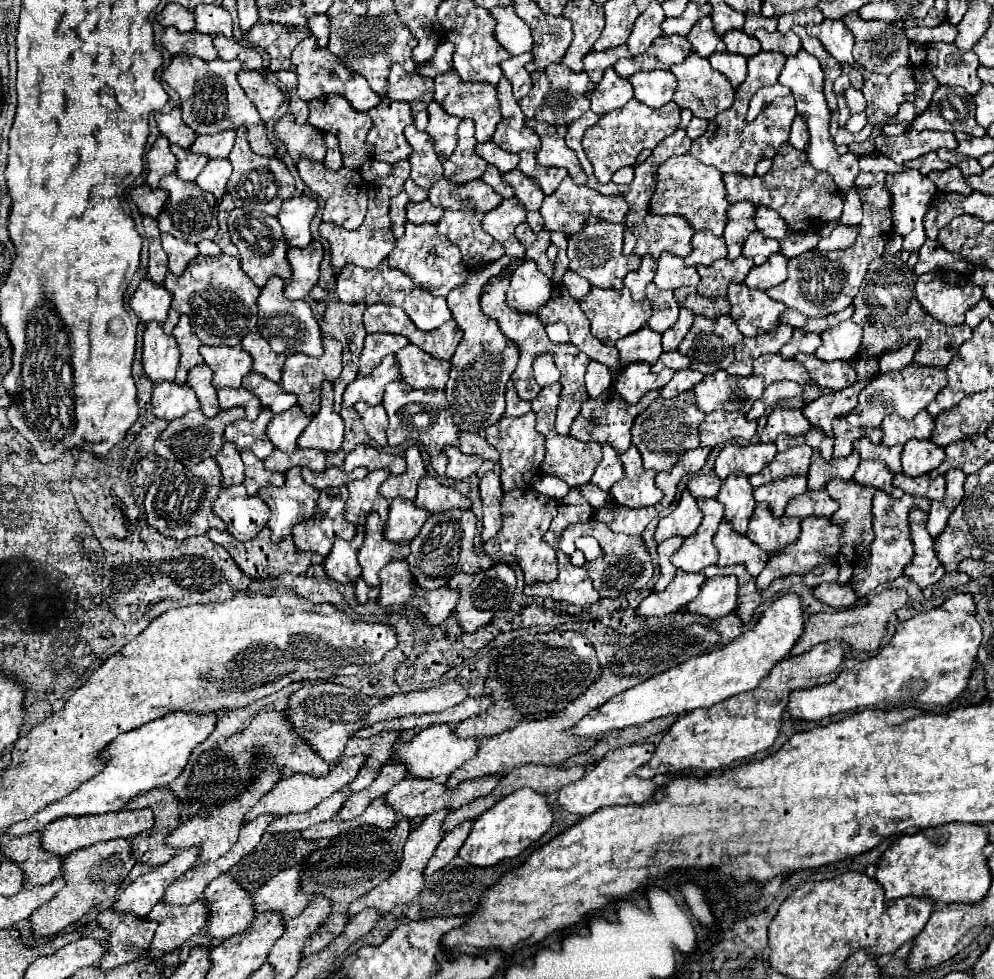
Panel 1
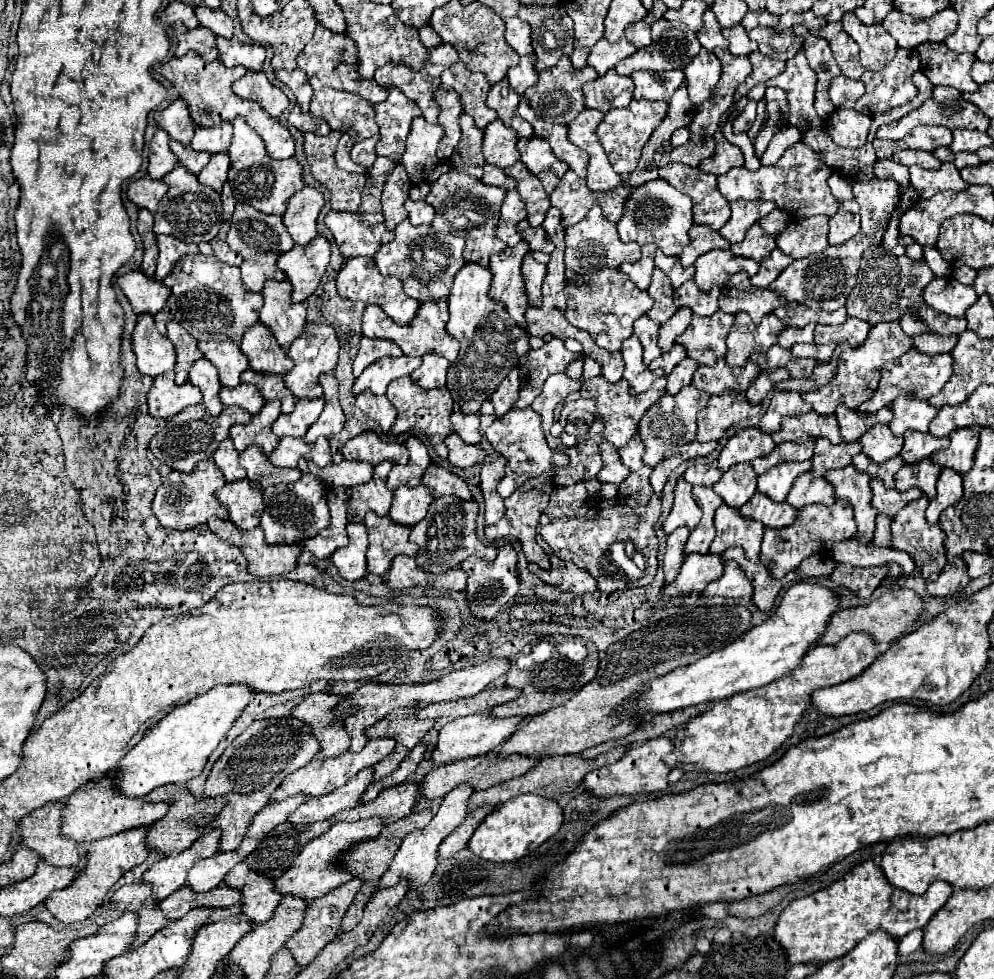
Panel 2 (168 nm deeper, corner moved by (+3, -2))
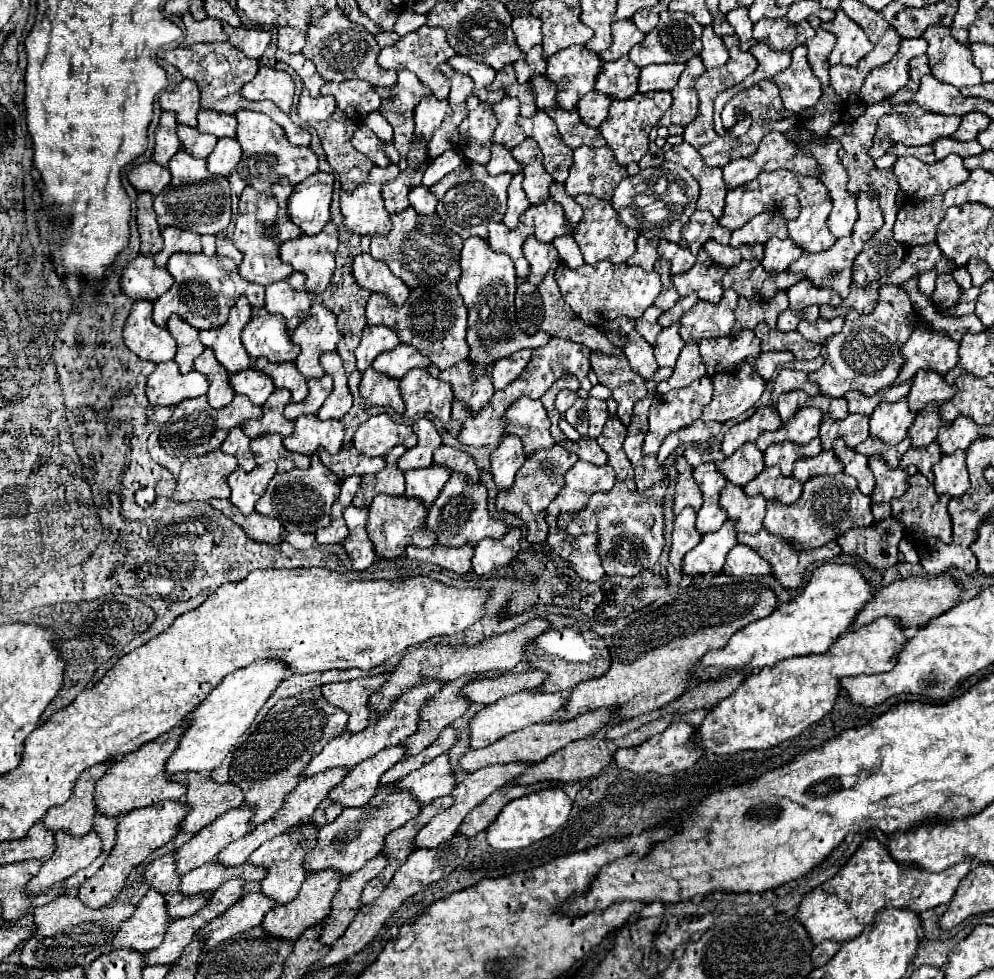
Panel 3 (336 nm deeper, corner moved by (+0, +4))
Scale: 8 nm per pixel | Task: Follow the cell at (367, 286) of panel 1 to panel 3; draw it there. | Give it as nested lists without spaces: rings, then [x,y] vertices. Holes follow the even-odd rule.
[[[360,254],[354,258],[352,274],[358,286],[388,296],[396,306],[402,306],[410,296],[410,288],[398,276],[394,276],[382,260],[372,258],[370,254]]]

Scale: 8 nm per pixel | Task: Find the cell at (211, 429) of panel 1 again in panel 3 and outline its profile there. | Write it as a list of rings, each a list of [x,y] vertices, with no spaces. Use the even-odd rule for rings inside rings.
[[[236,394],[234,400],[216,410],[208,404],[206,396],[198,396],[198,398],[190,398],[184,400],[180,404],[174,406],[174,412],[170,416],[170,420],[164,426],[164,434],[160,436],[160,446],[166,450],[166,454],[174,456],[174,458],[190,458],[190,456],[202,456],[206,452],[216,450],[228,436],[228,432],[236,426],[240,426],[244,420],[248,418],[258,418],[262,416],[262,408],[252,404],[246,396]]]

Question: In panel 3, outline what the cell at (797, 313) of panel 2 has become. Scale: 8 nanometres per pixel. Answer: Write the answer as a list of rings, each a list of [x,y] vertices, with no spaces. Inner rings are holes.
[[[800,280],[794,288],[790,288],[788,298],[790,298],[790,310],[794,312],[800,312],[812,304],[818,306],[842,304],[842,298],[836,292],[830,292],[830,288],[814,288],[808,280]]]

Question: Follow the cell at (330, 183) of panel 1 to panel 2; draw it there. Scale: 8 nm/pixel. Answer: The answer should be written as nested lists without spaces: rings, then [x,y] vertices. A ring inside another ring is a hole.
[[[331,130],[327,136],[305,134],[305,152],[311,164],[311,172],[331,192],[331,206],[337,212],[355,212],[361,204],[361,192],[365,186],[365,174],[345,172],[335,166],[335,146],[339,142],[339,130]]]

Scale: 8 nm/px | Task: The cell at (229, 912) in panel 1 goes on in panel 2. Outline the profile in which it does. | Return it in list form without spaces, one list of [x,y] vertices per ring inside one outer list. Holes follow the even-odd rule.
[[[243,862],[225,876],[225,882],[227,886],[241,890],[243,914],[257,924],[271,918],[283,898],[283,894],[275,888],[275,880],[267,878],[267,874],[251,872],[251,868],[243,866]]]

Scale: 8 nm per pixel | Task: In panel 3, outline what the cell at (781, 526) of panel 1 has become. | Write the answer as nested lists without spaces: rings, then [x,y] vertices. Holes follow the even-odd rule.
[[[764,468],[762,476],[758,476],[758,480],[752,480],[746,488],[744,488],[746,496],[764,496],[766,500],[776,500],[782,504],[794,504],[800,494],[802,494],[802,484],[798,484],[798,480],[784,478],[778,468]]]

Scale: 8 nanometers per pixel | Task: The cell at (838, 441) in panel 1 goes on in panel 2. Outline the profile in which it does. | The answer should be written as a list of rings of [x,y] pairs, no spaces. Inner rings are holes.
[[[839,406],[835,410],[835,416],[841,426],[841,438],[847,442],[855,442],[859,436],[863,436],[873,424],[889,424],[891,422],[891,406],[885,406],[883,410],[875,414],[859,414],[857,410],[851,410],[847,406]]]

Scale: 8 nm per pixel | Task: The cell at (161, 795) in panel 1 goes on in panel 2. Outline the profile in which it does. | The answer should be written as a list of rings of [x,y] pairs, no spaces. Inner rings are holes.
[[[167,784],[163,788],[155,788],[151,790],[147,796],[147,800],[153,800],[153,802],[169,802],[169,814],[173,814],[173,833],[147,833],[147,846],[151,850],[159,850],[163,852],[165,856],[177,854],[187,849],[197,838],[201,835],[201,832],[211,826],[211,822],[219,816],[221,808],[227,804],[227,800],[223,796],[219,798],[195,798],[189,788],[185,786],[177,786],[177,784]]]

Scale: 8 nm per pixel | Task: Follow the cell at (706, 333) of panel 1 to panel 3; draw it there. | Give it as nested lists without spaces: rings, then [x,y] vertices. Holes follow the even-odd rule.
[[[724,290],[718,304],[698,302],[680,318],[680,336],[686,344],[700,342],[704,338],[726,338],[734,326],[738,294]]]

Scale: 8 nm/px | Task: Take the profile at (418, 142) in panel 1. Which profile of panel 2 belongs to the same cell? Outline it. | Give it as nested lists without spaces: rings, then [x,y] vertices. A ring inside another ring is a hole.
[[[413,118],[413,128],[407,138],[407,150],[403,154],[405,170],[411,182],[425,182],[429,172],[437,166],[437,144],[443,136],[443,128],[439,124],[429,124],[425,118]]]

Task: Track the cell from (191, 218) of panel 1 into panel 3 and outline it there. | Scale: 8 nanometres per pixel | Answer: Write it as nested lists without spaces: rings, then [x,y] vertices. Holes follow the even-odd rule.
[[[180,150],[168,164],[172,172],[172,182],[154,198],[154,210],[158,224],[190,230],[198,234],[218,234],[230,224],[230,186],[228,178],[214,176],[206,168],[206,160],[190,156],[186,150]]]

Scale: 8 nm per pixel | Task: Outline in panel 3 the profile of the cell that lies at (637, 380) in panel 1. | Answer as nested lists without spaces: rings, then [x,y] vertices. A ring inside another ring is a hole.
[[[612,320],[612,324],[608,324],[608,340],[612,344],[618,344],[622,348],[622,352],[626,354],[630,366],[634,368],[634,372],[638,372],[644,380],[648,380],[650,376],[654,376],[654,372],[658,370],[658,364],[654,360],[654,350],[652,346],[636,332],[636,326],[632,320]],[[618,330],[622,330],[626,334],[626,338],[630,340],[626,346],[622,346]]]

